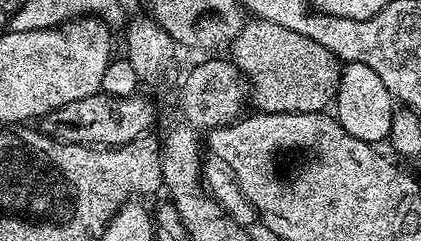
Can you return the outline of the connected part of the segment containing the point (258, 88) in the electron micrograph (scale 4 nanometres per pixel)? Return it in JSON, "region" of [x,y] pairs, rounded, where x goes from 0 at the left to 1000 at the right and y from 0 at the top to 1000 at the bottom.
{"region":[[[594,75],[551,178],[549,253],[587,332],[599,407],[610,407],[613,465],[748,469],[772,461],[800,407],[812,249],[739,154],[653,104],[653,87]]]}

